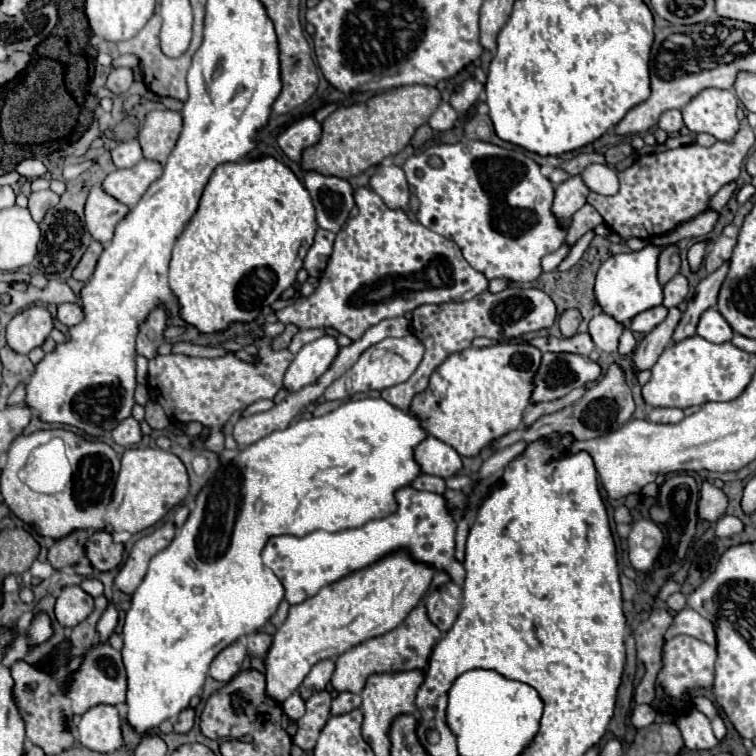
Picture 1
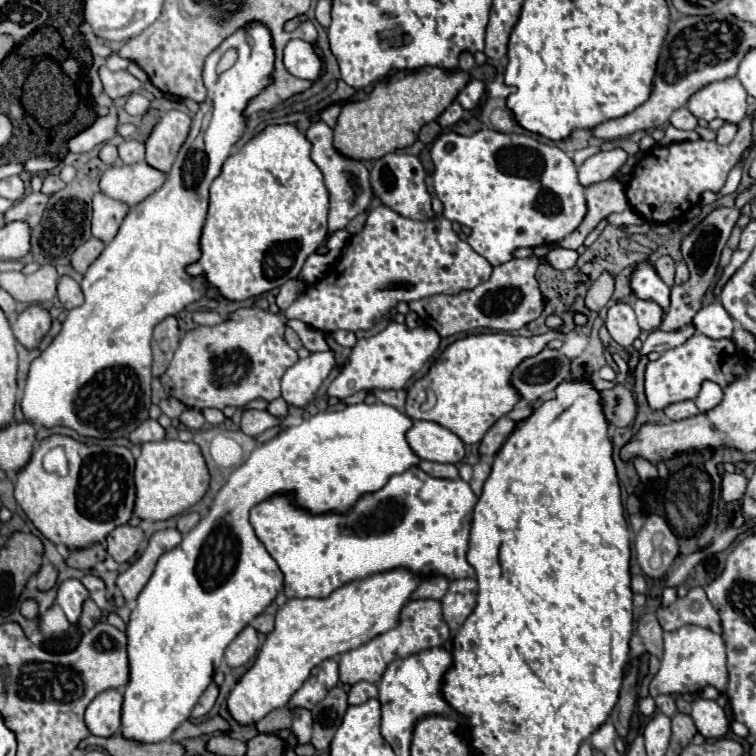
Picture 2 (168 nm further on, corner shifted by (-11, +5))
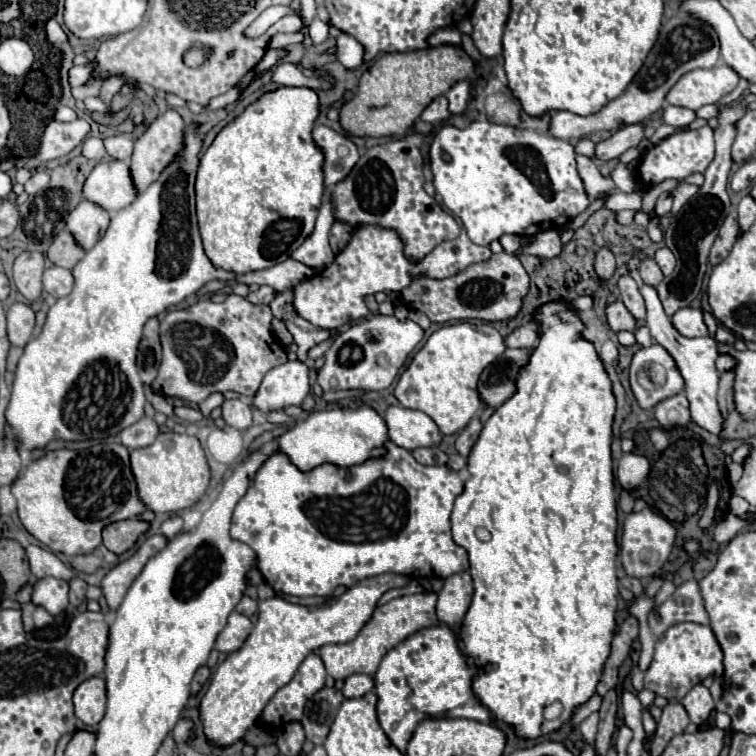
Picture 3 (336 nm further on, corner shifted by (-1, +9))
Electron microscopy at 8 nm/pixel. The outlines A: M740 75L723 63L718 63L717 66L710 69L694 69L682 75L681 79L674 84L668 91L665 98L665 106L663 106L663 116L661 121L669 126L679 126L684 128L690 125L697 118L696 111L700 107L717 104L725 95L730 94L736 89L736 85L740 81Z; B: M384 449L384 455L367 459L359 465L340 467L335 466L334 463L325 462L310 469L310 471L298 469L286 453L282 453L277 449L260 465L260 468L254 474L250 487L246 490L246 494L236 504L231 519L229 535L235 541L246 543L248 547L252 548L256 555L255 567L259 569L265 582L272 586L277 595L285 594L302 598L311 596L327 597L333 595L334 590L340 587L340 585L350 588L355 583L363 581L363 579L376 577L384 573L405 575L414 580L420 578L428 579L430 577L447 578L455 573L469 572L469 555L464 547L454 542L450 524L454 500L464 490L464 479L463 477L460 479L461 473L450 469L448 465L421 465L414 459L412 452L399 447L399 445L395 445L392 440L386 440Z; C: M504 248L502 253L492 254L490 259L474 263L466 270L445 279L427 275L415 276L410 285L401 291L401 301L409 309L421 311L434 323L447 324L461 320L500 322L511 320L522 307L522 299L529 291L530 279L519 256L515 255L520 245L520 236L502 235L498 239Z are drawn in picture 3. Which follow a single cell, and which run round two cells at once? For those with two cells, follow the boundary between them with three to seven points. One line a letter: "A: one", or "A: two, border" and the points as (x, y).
A: two, border (666, 103), (686, 106), (694, 112)
B: one
C: one

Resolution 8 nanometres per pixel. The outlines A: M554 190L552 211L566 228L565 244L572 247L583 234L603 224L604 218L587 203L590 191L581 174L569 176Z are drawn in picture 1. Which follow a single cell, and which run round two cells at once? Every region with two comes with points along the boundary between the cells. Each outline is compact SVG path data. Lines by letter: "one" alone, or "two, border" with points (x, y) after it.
A: two, border (586, 203), (571, 216), (570, 223), (566, 229)

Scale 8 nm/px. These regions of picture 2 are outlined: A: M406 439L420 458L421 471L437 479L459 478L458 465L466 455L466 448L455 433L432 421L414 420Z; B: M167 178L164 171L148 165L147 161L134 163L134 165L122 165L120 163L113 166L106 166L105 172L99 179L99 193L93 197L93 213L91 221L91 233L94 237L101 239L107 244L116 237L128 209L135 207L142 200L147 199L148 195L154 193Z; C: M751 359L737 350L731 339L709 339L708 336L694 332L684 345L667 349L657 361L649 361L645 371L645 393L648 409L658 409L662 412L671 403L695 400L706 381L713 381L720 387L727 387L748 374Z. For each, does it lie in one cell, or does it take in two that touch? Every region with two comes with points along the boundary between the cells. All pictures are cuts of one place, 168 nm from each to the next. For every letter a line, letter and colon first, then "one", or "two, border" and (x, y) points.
A: two, border (420, 460), (449, 462), (457, 465)
B: two, border (99, 190), (125, 202), (131, 207)
C: one

